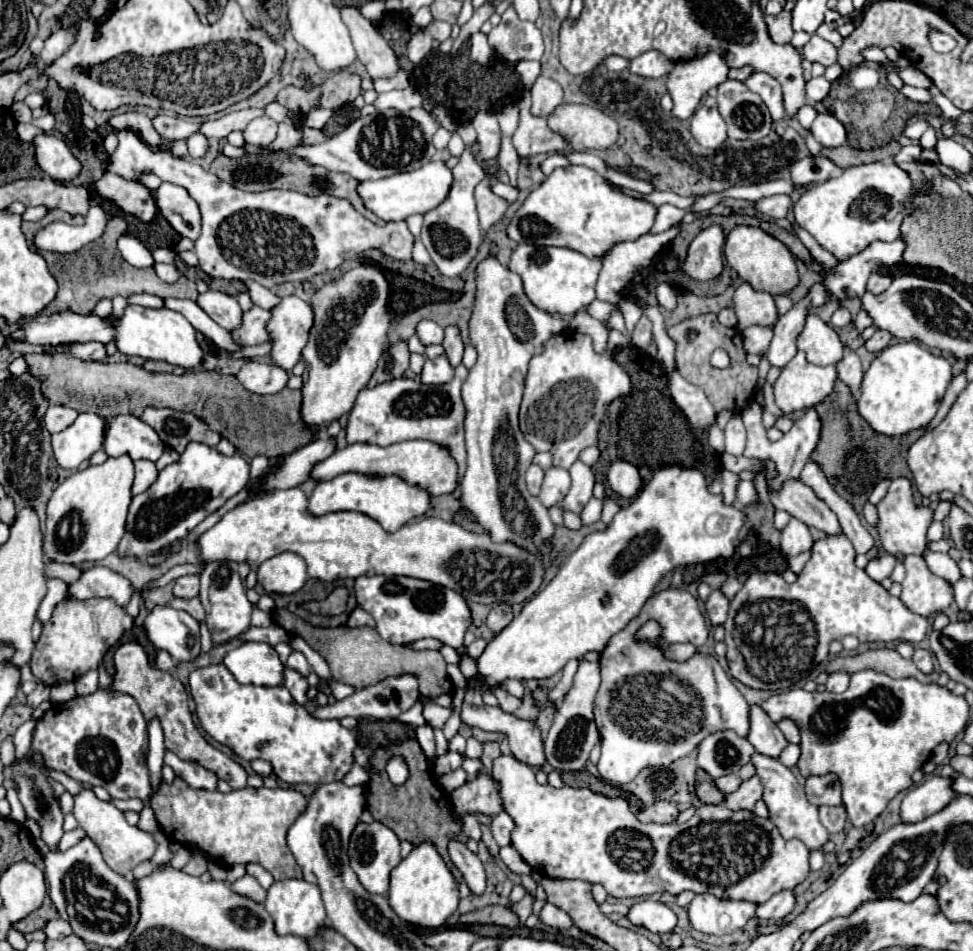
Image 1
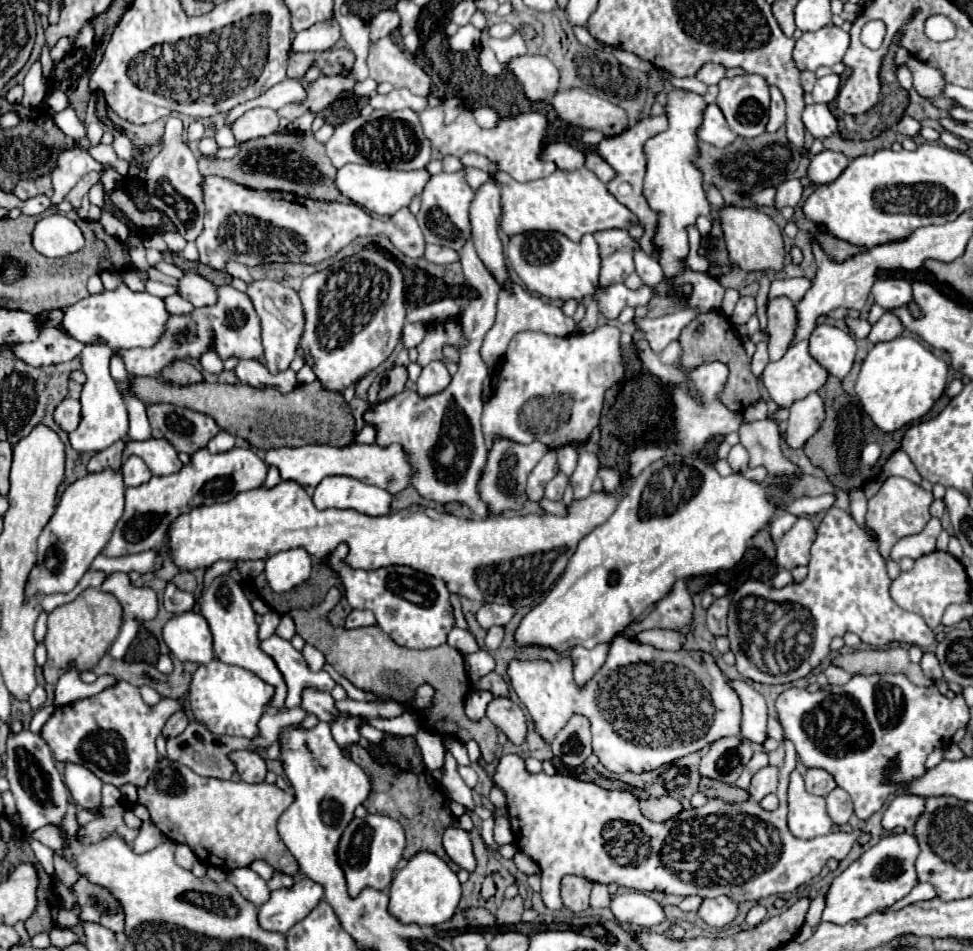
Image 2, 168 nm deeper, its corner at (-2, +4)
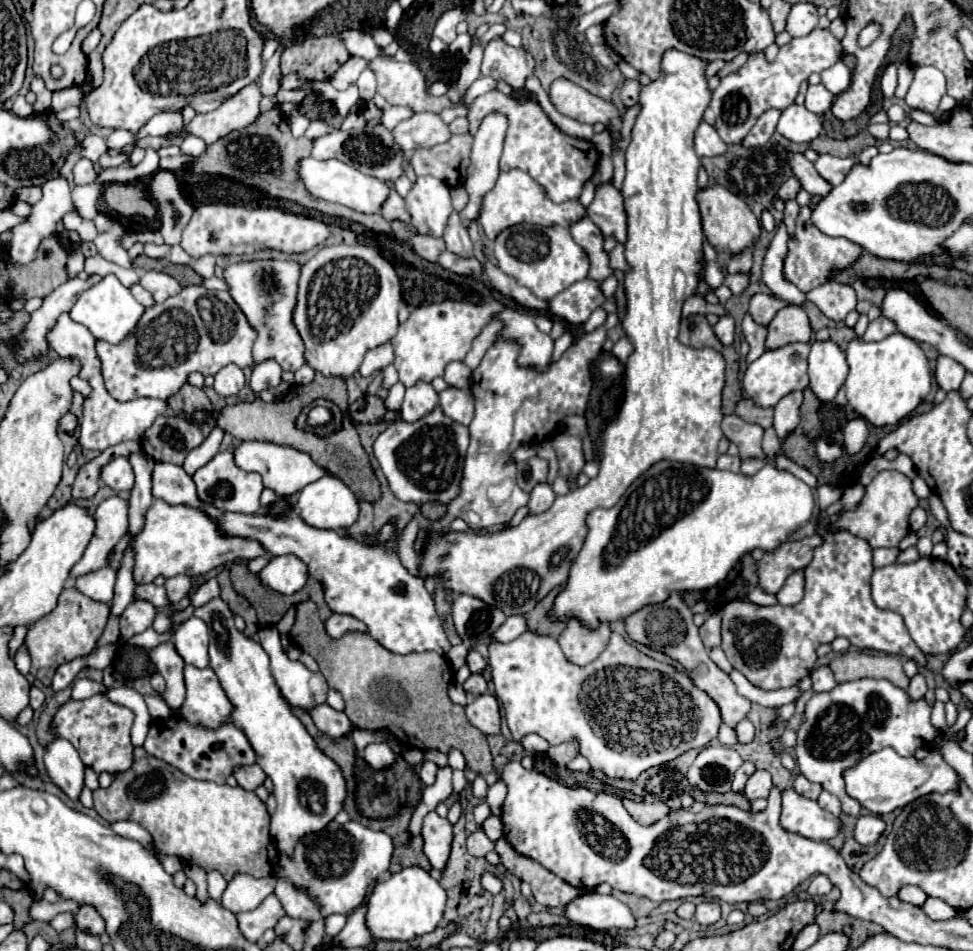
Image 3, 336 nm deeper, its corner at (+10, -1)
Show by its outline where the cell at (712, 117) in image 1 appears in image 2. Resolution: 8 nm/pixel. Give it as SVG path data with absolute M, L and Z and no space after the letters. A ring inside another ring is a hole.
M710 104L704 110L704 120L702 120L698 138L702 142L708 142L708 144L716 146L716 148L730 146L736 140L736 134L728 128L726 118L724 118L724 114L720 112L720 108L716 104Z

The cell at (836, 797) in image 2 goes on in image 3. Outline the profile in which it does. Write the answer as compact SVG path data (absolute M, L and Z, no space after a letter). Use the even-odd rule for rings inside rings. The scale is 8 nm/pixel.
M822 791L822 793L820 793L820 797L818 797L818 805L820 805L822 809L830 811L830 813L836 815L836 817L842 813L842 809L840 809L840 799L838 799L836 795L828 793L828 791Z

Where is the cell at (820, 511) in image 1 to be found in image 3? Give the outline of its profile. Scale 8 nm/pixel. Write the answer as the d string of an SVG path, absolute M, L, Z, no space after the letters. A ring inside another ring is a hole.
M726 415L722 421L722 431L728 437L728 441L738 447L742 461L744 459L766 461L766 455L762 451L762 435L764 435L762 427L756 427L754 423L748 423L738 415Z

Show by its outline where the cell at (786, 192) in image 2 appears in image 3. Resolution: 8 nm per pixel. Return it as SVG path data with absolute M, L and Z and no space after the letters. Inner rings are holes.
M790 177L788 181L784 181L782 185L780 185L780 189L778 189L778 197L780 199L794 199L796 197L796 193L798 193L798 189L800 189L800 183L796 181L796 177Z

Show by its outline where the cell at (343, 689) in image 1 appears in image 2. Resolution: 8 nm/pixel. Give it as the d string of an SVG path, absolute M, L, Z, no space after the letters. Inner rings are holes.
M274 634L268 640L264 640L260 646L268 656L274 658L280 672L284 674L284 680L288 684L288 698L286 698L288 708L300 706L302 692L306 688L330 692L336 686L336 682L330 678L326 670L318 670L318 672L310 670L302 652L294 650L294 646L288 640Z

